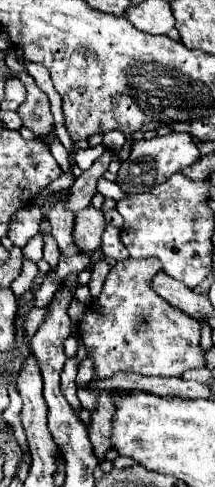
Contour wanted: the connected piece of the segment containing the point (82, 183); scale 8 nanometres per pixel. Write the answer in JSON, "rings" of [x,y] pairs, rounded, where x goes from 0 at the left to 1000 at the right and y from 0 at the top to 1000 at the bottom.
{"rings":[[[488,302],[488,314],[460,326],[442,326],[442,335],[405,351],[386,351],[377,363],[358,363],[349,380],[330,384],[330,405],[312,413],[321,433],[358,437],[367,429],[395,429],[423,421],[423,409],[451,396],[451,372],[488,359],[526,322],[535,322],[535,310]]]}

